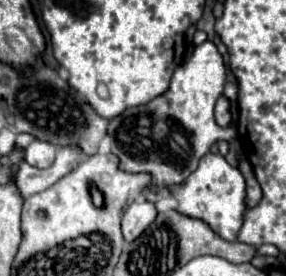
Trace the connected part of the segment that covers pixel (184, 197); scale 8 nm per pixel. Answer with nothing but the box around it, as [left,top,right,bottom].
[170,153,248,241]

